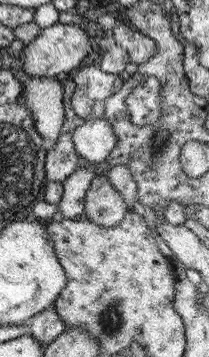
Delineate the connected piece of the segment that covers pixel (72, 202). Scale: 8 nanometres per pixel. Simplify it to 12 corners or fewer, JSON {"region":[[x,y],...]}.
{"region":[[81,166],[62,182],[63,219],[82,217],[93,172]]}

